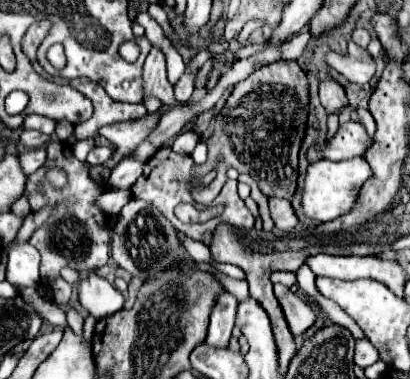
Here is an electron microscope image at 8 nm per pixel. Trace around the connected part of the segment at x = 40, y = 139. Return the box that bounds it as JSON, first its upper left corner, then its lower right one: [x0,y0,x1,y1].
[22,129,50,147]

